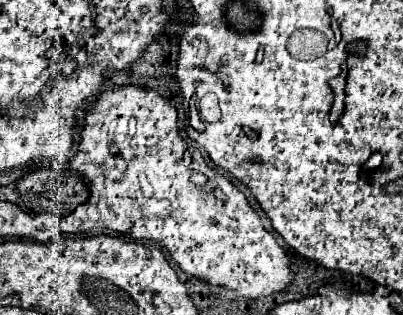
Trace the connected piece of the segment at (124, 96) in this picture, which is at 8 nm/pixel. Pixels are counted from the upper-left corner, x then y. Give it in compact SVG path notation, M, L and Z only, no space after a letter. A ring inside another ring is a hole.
M126 86L114 92L104 92L86 118L88 118L86 122L88 128L84 126L80 144L88 144L90 148L100 148L100 150L80 150L86 152L82 154L82 160L88 160L82 166L80 160L74 156L74 166L84 174L84 186L88 188L90 196L84 204L76 206L68 214L68 234L86 234L92 228L112 226L116 232L132 240L158 242L164 248L168 248L170 256L186 274L204 278L210 286L234 288L244 298L270 296L272 292L280 292L288 288L292 280L292 272L288 268L288 258L284 250L278 246L274 236L262 226L260 216L248 204L244 194L240 194L226 176L209 168L201 152L189 147L180 136L176 110L160 94L152 90L142 90L138 86ZM186 150L192 153L190 166L184 165L183 156ZM193 170L204 172L208 182L212 182L212 188L208 184L202 186L194 184L190 180ZM214 188L222 190L226 196L232 194L234 200L232 198L224 200L216 196Z

